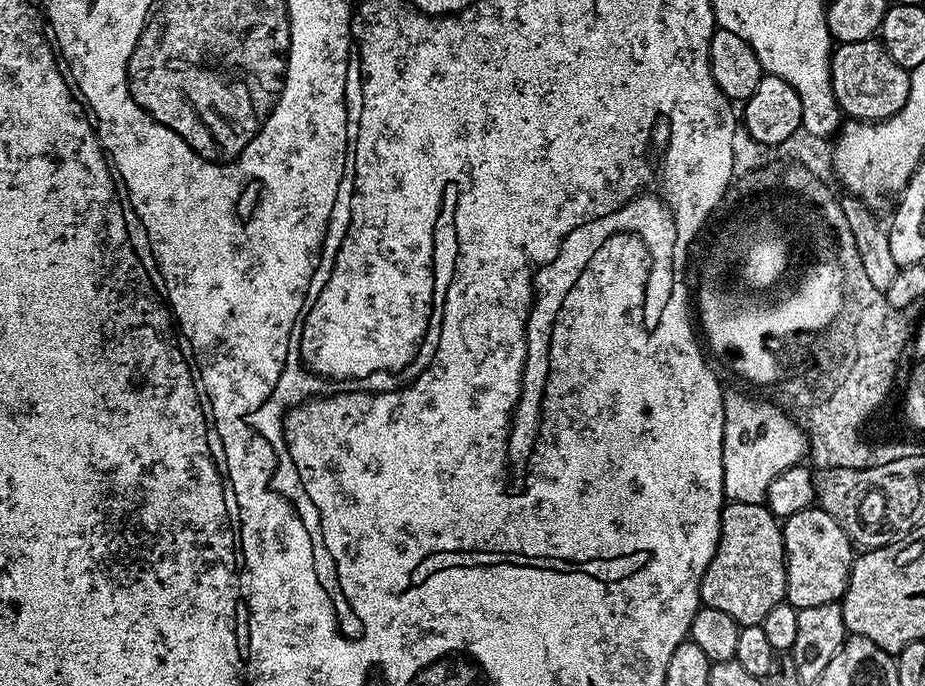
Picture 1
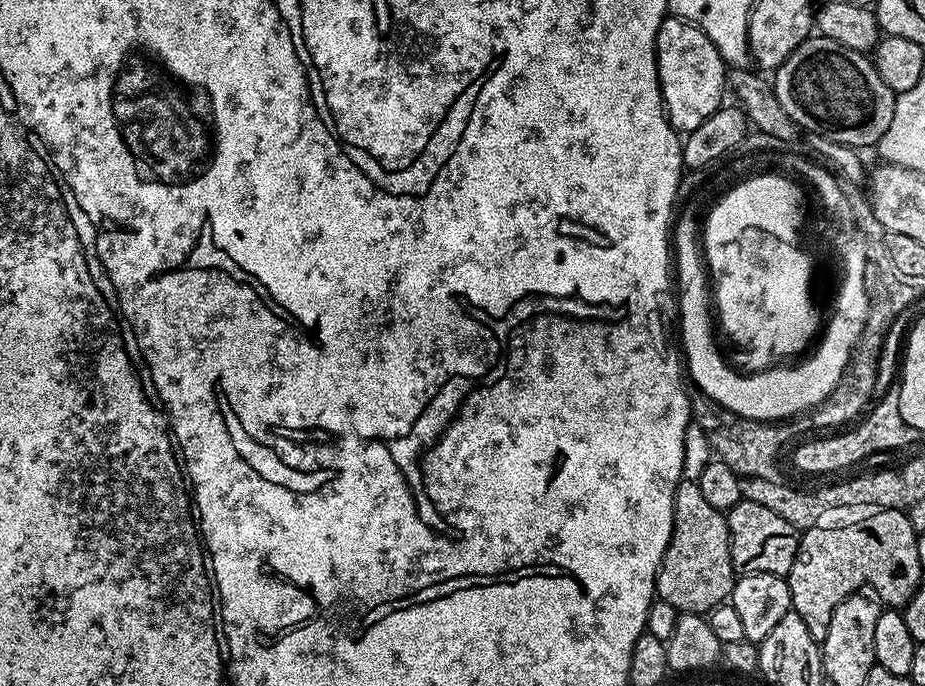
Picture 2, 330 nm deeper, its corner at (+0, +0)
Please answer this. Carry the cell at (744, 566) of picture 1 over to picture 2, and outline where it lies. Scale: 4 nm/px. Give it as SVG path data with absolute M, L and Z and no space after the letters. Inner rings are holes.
M681 479L674 494L674 522L672 523L672 537L660 564L660 571L656 574L656 594L659 599L670 602L676 611L698 612L707 614L719 604L725 603L731 597L732 588L736 585L738 573L732 567L730 558L730 534L728 533L728 518L725 513L714 510L706 498L702 498L702 490L695 480Z

